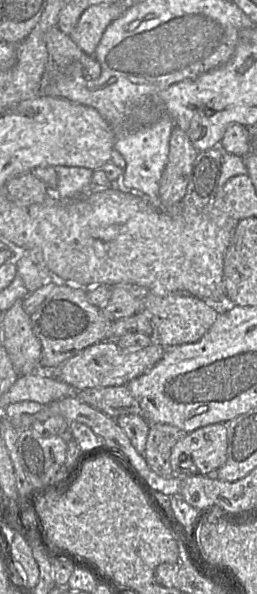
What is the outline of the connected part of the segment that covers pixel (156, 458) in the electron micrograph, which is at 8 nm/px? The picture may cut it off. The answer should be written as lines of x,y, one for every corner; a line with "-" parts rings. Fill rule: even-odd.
150,424
144,457
152,471
162,477
172,477
170,454
173,446
187,433
169,424

